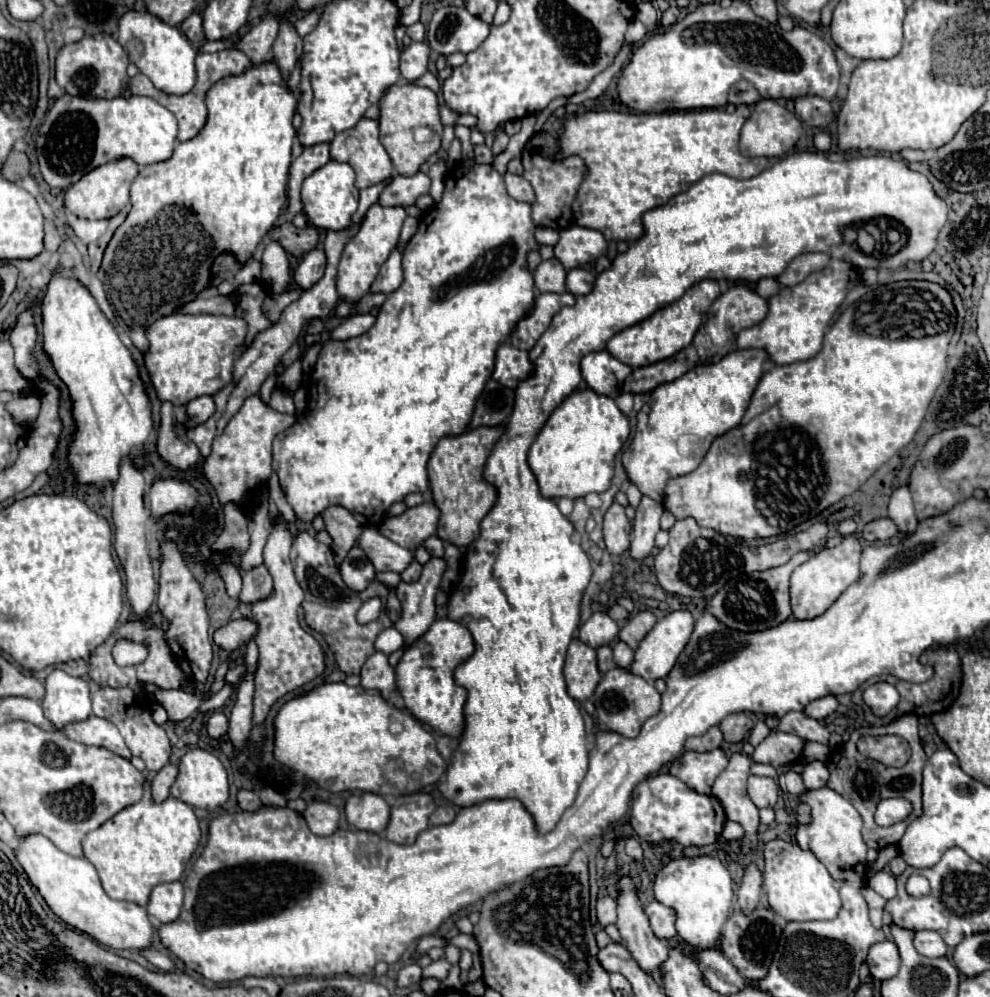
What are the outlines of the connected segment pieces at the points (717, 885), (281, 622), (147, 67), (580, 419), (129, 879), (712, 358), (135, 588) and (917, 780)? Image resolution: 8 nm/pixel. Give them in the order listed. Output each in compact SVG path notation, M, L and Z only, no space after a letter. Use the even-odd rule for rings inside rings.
M715 857L673 859L655 879L655 899L667 907L673 907L677 915L677 935L693 949L709 949L719 937L721 929L731 913L733 903L733 879L723 863Z
M277 517L275 521L271 521L267 545L263 549L263 565L269 569L275 589L271 597L253 603L253 617L251 617L257 623L255 641L259 647L259 667L255 673L253 733L251 733L251 739L255 743L259 743L263 737L263 729L259 727L259 723L263 723L263 717L271 709L271 705L285 693L297 689L299 685L309 683L325 667L323 649L309 633L301 629L297 621L297 609L303 601L303 591L295 579L295 573L289 561L291 545L293 545L293 533L289 531L289 523L283 517Z
M129 11L119 21L119 43L125 47L129 61L139 67L143 75L151 79L151 83L169 95L185 95L193 89L197 79L195 71L195 55L197 51L191 47L189 39L179 33L177 27L171 27L157 19L151 13Z
M591 389L585 391L575 391L569 395L547 419L539 435L535 437L527 461L531 471L537 477L541 495L547 499L559 499L559 497L569 497L569 499L579 499L585 497L587 493L603 493L611 485L611 477L615 473L615 455L623 447L623 441L629 437L629 421L627 417L619 411L615 401L607 395L597 395Z
M145 785L141 801L121 809L83 839L83 851L85 857L95 865L103 889L111 899L147 905L151 889L157 883L181 879L187 861L199 845L199 839L201 829L195 811L175 797L155 803L149 787Z
M733 285L733 287L729 287L729 291L725 291L721 297L715 299L715 303L709 309L707 323L697 331L697 335L695 335L695 339L691 341L689 347L681 349L677 355L673 355L669 359L663 359L659 363L633 369L633 373L629 375L629 379L623 383L621 391L623 393L649 393L657 385L667 383L667 381L675 381L677 377L685 375L695 365L719 363L725 357L725 353L729 353L735 347L739 331L761 323L765 319L765 315L767 315L767 301L761 299L753 289L749 289L745 285Z
M123 461L121 465L121 475L113 485L113 525L115 525L115 553L123 565L125 571L125 595L131 603L133 613L139 619L145 619L149 615L151 603L155 599L155 579L153 579L153 567L151 567L151 559L147 553L147 543L145 543L145 535L147 535L147 521L149 521L149 511L145 507L143 495L147 491L143 473L131 463L131 461Z
M903 715L899 719L895 719L893 723L885 725L885 727L865 727L865 729L859 729L855 731L849 741L845 741L827 761L827 767L831 771L831 779L829 779L829 785L839 789L841 795L845 799L849 799L851 803L855 803L855 809L861 813L863 817L863 839L867 843L867 847L873 847L873 849L883 849L887 845L897 845L907 829L907 825L919 817L923 813L923 807L921 807L921 771L923 771L923 765L925 765L925 751L921 747L921 741L919 741L919 719L915 715ZM863 733L871 733L871 735L885 735L885 733L895 733L895 735L903 735L903 739L909 741L911 745L911 759L907 761L907 765L903 767L885 767L883 763L877 763L873 759L865 759L857 753L857 739L863 735ZM887 797L905 797L913 803L913 813L905 819L905 823L897 823L897 825L891 825L889 829L885 827L879 827L875 821L873 821L873 813L875 813L875 807L881 799L887 799Z

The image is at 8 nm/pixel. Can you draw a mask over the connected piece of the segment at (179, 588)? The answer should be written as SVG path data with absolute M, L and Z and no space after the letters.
M169 531L167 541L163 543L157 605L163 617L169 621L169 629L165 631L165 641L171 647L177 665L193 683L205 683L211 667L211 657L213 657L213 647L209 641L209 617L205 611L205 595L201 591L201 585L193 579L189 567L185 565L175 545L175 539L177 539L177 533Z

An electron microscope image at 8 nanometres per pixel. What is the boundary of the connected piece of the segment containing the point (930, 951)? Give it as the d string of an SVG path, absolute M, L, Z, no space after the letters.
M917 931L915 949L925 957L945 957L947 955L947 945L937 931Z

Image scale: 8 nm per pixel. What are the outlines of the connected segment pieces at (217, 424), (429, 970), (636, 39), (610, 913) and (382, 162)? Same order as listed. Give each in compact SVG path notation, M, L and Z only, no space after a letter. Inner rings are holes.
M355 223L355 225L351 225L351 227L343 229L343 231L327 231L327 237L325 237L325 243L323 243L323 249L325 249L325 255L327 255L325 275L311 289L307 289L297 301L293 301L287 309L283 309L283 313L281 313L281 317L279 317L277 323L273 323L269 329L257 333L253 337L253 341L249 343L249 347L237 357L235 371L233 371L233 381L227 387L223 387L219 393L213 395L215 405L217 405L215 415L209 421L205 421L203 425L197 425L195 429L189 431L189 439L193 439L197 443L197 447L199 447L199 451L201 451L203 457L207 457L211 453L211 441L225 429L225 425L229 423L229 419L241 409L243 401L247 397L259 393L261 383L275 371L275 367L281 363L281 357L285 355L285 351L299 339L303 327L311 319L315 319L315 317L327 319L335 311L335 307L339 303L339 295L337 295L337 289L335 289L337 265L339 265L339 259L341 259L341 253L343 253L345 243L357 233L357 229L359 229L359 223Z
M439 959L439 961L433 961L431 965L427 965L425 969L423 969L423 979L427 979L427 977L435 977L435 979L439 979L439 981L443 981L445 977L447 977L447 973L449 973L449 961L447 959Z
M634 18L631 20L631 23L629 23L625 33L624 46L627 45L627 43L638 44L642 42L645 38L646 33L646 27L638 19Z
M601 897L601 899L597 901L597 919L599 919L599 923L601 923L603 927L607 927L607 925L611 925L611 923L617 923L617 913L615 913L615 909L617 909L617 903L615 903L615 899L611 899L611 897Z
M361 119L349 131L337 133L331 141L331 157L353 167L359 189L383 183L393 175L391 159L379 141L379 123L373 119ZM347 137L359 139L359 147L355 151L347 149Z

